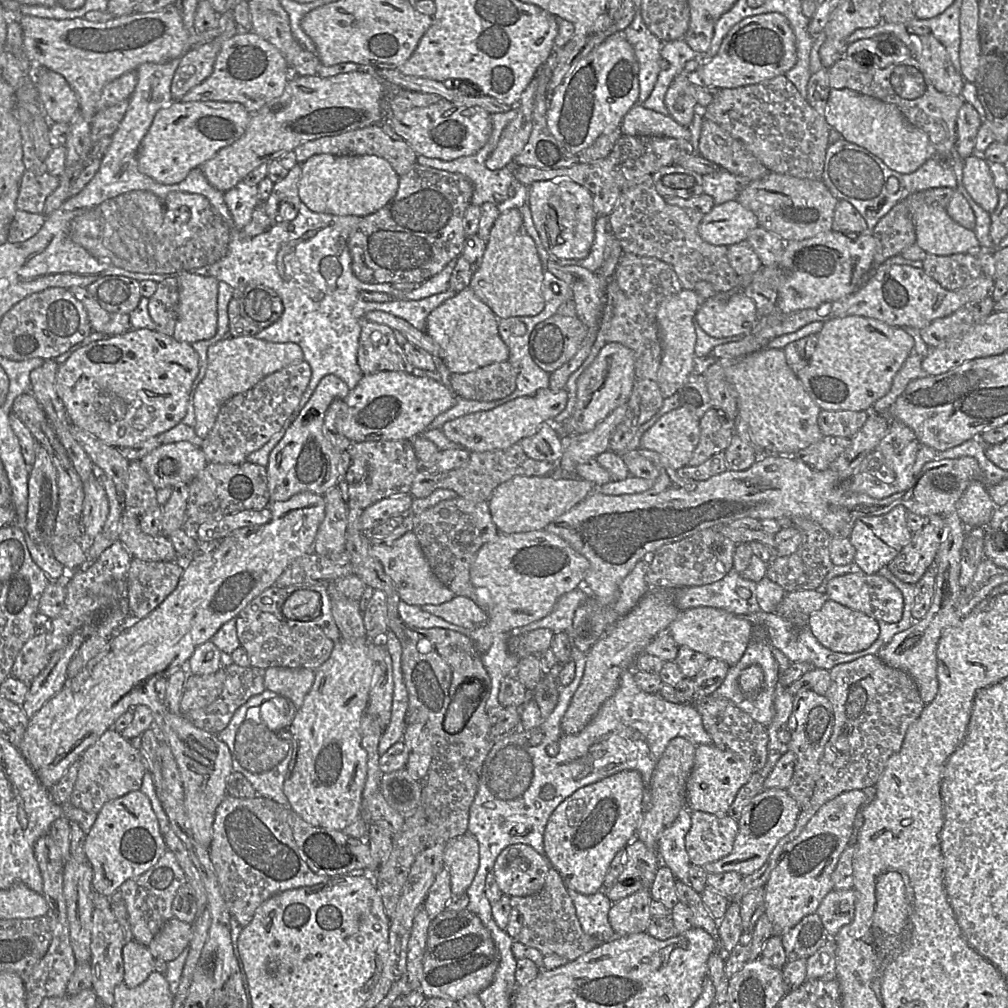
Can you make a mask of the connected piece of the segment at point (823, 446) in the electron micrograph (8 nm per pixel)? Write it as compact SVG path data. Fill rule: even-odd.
M823 436L823 438L793 455L810 468L824 471L850 446L851 439L837 436Z

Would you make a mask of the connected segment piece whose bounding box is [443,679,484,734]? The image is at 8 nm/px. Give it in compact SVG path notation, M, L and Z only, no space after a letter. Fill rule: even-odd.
M470 679L458 688L444 717L446 732L454 734L463 729L479 705L483 691L484 685L476 679Z

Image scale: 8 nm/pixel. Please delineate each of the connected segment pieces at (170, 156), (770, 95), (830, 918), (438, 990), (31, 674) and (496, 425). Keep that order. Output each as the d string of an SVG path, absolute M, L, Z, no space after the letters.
M171 101L164 108L158 110L143 137L138 150L139 171L161 184L177 184L181 182L188 173L212 158L221 148L233 143L245 131L251 113L237 102L219 101Z
M785 75L758 84L720 89L713 101L700 111L706 119L715 122L730 136L740 141L770 172L802 179L821 180L831 127Z
M853 889L831 890L822 899L816 913L831 937L854 918L856 895Z
M467 909L443 911L431 921L428 928L420 990L426 999L443 998L458 1001L471 994L478 995L493 982L499 962L499 953L490 931L478 916Z
M39 630L18 652L10 675L30 683L44 669L49 656L46 650L46 631Z
M549 387L509 401L494 409L468 414L446 422L441 431L452 442L470 453L506 449L533 436L545 423L552 421L564 411L569 400L568 391L563 388L551 390Z

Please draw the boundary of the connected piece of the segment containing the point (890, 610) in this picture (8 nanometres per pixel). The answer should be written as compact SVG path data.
M860 572L837 576L828 582L825 594L828 599L860 611L877 621L895 623L900 621L903 616L904 598L902 592L880 573L867 575Z

